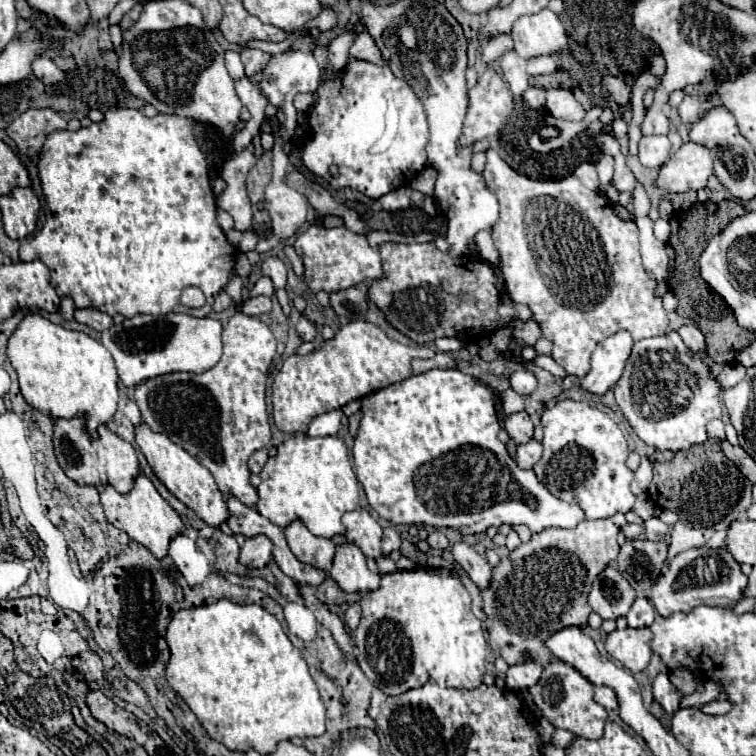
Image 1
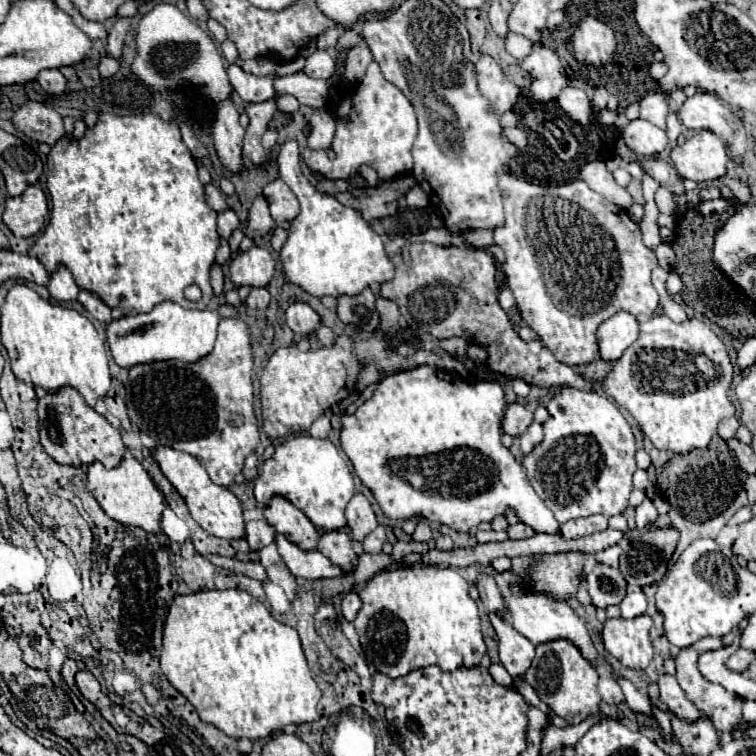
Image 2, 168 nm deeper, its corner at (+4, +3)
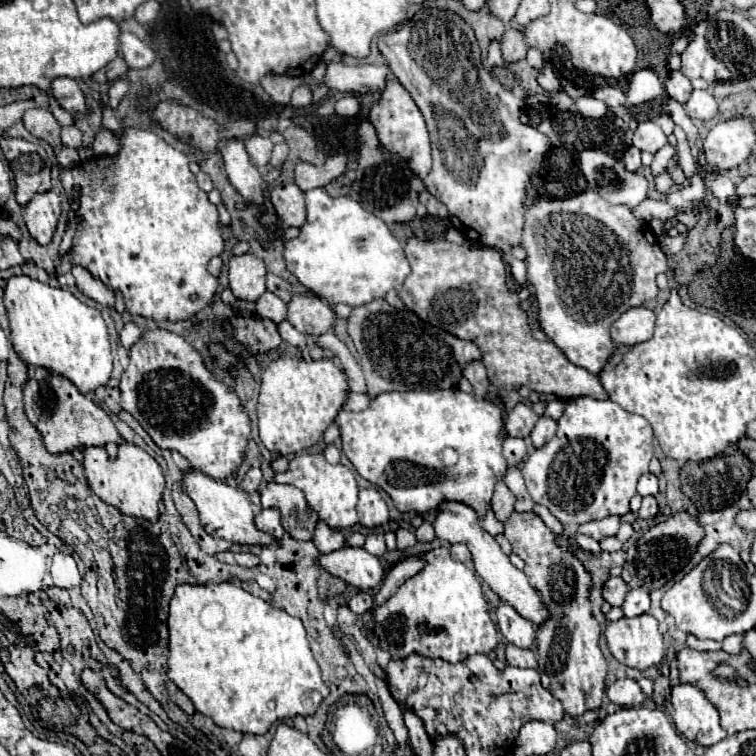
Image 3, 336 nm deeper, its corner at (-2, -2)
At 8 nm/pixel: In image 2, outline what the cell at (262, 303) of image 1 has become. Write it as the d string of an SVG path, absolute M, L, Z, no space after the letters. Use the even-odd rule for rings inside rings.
M251 288L251 294L247 296L247 300L245 300L245 304L251 308L251 310L255 310L255 308L267 308L269 306L269 300L271 300L271 296L269 296L269 290L267 288Z

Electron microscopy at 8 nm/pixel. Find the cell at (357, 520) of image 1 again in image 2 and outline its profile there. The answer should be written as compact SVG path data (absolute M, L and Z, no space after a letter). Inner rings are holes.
M355 494L345 510L347 526L351 528L351 536L355 540L363 540L371 530L377 528L377 518L371 502L363 494Z

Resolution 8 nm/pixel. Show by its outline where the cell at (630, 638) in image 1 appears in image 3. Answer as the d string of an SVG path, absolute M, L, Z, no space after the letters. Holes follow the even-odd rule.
M639 615L633 619L619 619L605 629L607 645L613 657L633 669L649 669L663 659L663 637L657 627L657 619L651 615Z

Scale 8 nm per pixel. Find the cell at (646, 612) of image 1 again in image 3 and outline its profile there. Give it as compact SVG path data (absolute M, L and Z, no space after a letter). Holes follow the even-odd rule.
M631 589L623 603L625 617L639 617L643 613L649 613L649 591L647 589Z

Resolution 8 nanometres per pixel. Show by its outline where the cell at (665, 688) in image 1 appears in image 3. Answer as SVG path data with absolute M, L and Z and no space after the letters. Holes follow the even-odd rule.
M675 685L671 691L671 717L677 731L699 743L715 745L727 737L719 725L719 711L693 685Z

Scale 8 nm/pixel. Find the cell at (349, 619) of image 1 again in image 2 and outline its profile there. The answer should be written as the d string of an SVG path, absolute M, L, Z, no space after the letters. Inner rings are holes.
M349 592L349 594L345 594L343 596L343 616L345 616L345 620L355 620L355 616L357 616L357 612L361 610L361 598L359 598L359 594L357 592Z

